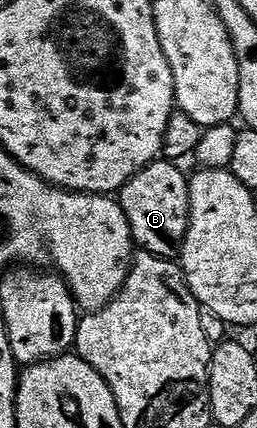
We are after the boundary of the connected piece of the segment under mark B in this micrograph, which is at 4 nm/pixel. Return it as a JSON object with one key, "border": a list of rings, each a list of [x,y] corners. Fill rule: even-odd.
{"border":[[[172,161],[168,167],[147,166],[146,175],[142,179],[129,179],[120,192],[120,202],[123,213],[126,214],[128,225],[131,227],[131,237],[143,251],[152,255],[159,255],[161,259],[173,260],[181,252],[182,242],[186,240],[186,230],[190,228],[190,185],[188,175],[179,168],[177,162]]]}

